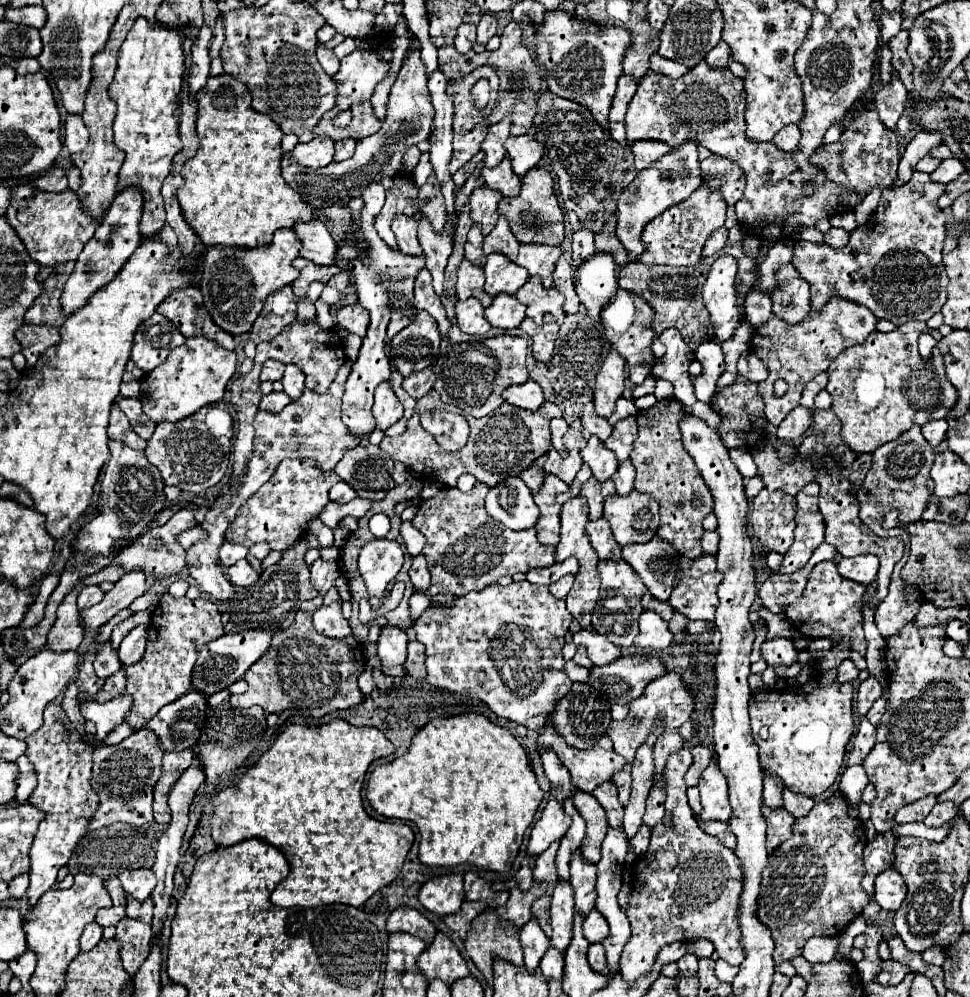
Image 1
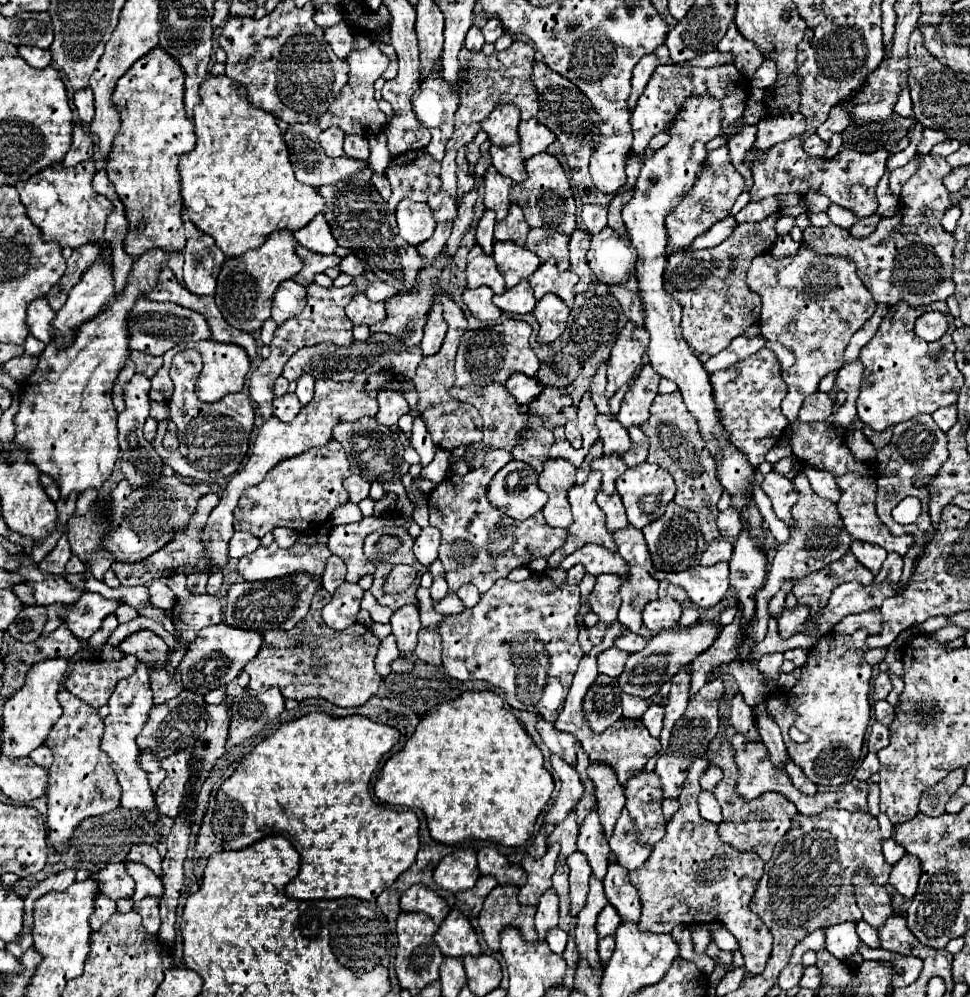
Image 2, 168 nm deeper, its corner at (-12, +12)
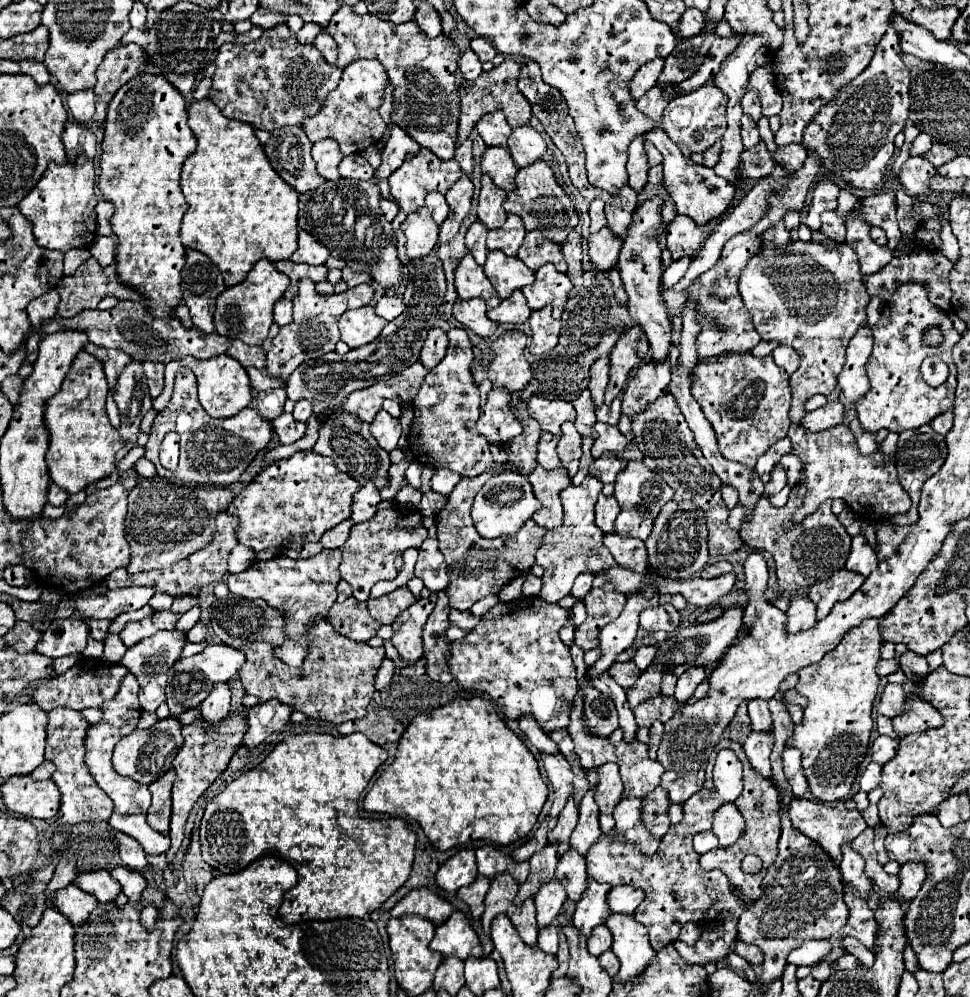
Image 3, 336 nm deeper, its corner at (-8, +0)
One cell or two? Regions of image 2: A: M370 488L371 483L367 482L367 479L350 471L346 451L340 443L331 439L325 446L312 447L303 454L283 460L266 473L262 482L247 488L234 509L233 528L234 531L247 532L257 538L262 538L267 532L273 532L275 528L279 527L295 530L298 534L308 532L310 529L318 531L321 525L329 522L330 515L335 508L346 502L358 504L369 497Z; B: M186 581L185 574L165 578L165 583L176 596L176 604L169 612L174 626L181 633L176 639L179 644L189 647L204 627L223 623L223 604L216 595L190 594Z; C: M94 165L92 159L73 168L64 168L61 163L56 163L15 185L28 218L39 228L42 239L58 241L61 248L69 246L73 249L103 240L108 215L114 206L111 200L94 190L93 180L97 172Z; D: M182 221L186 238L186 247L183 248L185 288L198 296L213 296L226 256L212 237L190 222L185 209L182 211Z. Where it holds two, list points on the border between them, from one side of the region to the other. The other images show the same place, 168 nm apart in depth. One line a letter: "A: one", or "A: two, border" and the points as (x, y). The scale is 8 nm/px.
A: two, border (352, 472), (342, 483), (350, 501)
B: one
C: one
D: one

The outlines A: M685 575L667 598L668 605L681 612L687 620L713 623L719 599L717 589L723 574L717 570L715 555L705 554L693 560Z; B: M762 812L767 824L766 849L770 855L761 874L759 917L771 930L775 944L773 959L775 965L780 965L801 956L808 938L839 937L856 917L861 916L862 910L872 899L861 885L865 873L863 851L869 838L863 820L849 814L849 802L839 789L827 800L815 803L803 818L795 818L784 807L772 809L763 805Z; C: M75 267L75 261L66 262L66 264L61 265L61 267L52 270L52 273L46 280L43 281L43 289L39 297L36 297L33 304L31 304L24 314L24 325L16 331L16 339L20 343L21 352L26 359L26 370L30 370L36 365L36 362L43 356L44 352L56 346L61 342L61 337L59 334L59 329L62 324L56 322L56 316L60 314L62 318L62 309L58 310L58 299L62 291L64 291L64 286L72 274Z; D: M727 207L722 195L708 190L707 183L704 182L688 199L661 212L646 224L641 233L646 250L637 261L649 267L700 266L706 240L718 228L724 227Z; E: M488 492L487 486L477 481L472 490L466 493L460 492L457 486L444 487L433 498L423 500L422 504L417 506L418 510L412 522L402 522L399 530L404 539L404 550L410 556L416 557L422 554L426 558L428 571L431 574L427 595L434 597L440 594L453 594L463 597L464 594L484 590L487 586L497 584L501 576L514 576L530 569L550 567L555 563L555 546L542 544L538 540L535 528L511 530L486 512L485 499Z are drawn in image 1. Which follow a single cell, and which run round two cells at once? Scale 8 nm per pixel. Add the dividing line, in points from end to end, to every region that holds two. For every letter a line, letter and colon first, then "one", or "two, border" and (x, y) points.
A: two, border (716, 570), (702, 573), (698, 577), (687, 575)
B: two, border (796, 818), (793, 823), (792, 834), (770, 854)
C: two, border (25, 323), (31, 325), (44, 324), (58, 329)
D: one
E: two, border (411, 522), (424, 536), (425, 541), (421, 553)

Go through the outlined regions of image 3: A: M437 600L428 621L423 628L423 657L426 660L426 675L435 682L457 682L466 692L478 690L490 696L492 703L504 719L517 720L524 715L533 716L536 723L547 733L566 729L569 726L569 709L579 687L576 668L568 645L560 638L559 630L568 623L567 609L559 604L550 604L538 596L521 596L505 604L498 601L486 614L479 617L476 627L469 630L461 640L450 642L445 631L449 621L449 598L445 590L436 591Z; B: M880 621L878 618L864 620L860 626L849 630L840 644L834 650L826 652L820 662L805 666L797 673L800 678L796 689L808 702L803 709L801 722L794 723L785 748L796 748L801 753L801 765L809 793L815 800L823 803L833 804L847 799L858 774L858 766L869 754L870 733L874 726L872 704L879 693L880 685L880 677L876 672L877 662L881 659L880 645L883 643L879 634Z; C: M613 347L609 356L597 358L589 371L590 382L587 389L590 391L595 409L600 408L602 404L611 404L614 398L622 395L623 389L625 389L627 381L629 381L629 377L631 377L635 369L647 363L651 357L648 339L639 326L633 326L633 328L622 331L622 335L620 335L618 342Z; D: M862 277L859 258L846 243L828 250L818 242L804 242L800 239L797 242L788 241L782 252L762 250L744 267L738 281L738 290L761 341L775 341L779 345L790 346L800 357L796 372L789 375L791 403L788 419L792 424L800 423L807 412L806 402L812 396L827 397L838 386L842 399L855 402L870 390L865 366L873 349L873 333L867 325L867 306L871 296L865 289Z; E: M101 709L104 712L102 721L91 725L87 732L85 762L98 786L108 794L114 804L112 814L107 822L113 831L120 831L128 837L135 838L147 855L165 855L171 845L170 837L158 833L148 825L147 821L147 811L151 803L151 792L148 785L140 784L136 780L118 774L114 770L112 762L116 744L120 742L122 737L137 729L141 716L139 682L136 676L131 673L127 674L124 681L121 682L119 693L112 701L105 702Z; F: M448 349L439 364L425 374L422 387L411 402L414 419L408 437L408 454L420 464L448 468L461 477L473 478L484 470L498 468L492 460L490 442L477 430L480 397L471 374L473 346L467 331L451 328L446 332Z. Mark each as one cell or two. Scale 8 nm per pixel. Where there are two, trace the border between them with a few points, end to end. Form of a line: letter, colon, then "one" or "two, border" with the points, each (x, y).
A: two, border (451, 642), (448, 645), (446, 663), (453, 680)
B: one
C: two, border (609, 356), (608, 379), (603, 395), (604, 403)
D: two, border (866, 325), (861, 326), (847, 344), (844, 352), (844, 363), (836, 379), (837, 385)
E: one
F: one

